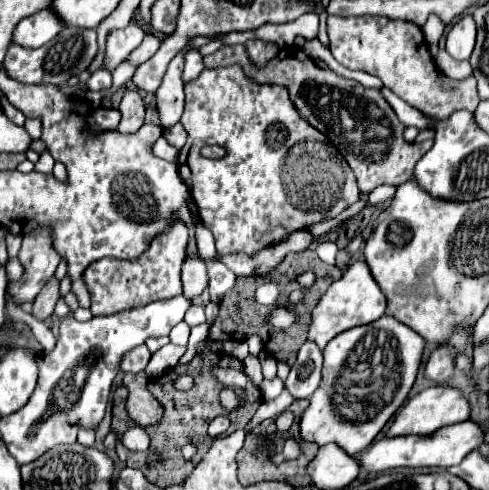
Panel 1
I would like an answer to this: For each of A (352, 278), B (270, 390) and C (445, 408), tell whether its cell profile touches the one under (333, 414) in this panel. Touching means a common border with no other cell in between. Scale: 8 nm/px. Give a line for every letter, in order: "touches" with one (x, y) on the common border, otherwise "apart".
A: touches (351, 328)
B: apart
C: touches (397, 411)

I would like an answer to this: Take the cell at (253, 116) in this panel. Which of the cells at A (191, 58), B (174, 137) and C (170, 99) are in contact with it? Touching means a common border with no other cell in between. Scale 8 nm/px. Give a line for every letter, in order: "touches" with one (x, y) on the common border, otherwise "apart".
A: touches (196, 77)
B: touches (186, 134)
C: touches (183, 102)

